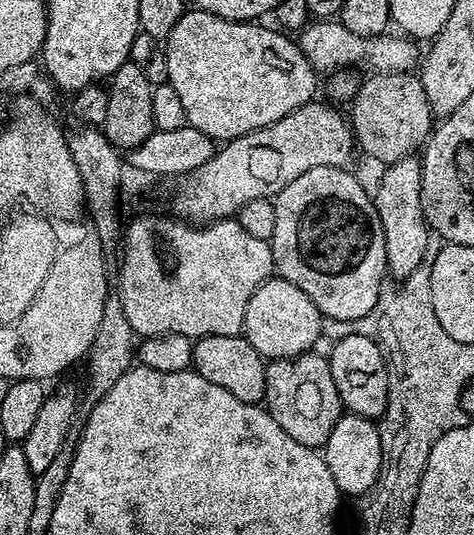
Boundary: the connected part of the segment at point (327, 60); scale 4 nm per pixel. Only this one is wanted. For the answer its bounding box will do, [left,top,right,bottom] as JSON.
[296,20,420,76]

